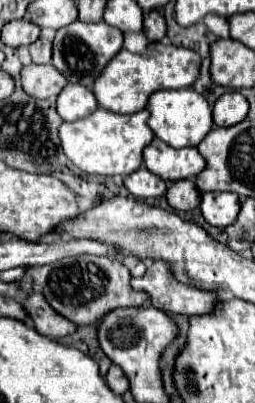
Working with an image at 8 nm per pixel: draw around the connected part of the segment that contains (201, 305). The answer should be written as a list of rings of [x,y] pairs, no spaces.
[[[152,262],[144,276],[130,280],[134,290],[146,292],[150,296],[150,304],[168,314],[206,314],[214,308],[214,300],[218,300],[212,292],[204,292],[194,286],[180,284],[170,278],[166,262]]]

